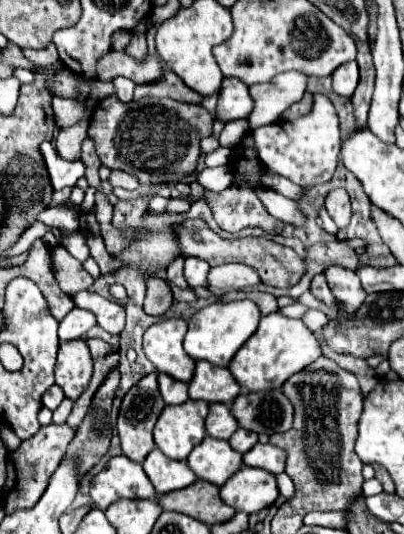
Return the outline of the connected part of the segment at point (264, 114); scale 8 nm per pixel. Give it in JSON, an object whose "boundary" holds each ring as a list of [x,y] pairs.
{"boundary":[[[302,72],[278,74],[272,82],[250,86],[254,110],[248,116],[250,128],[260,128],[276,122],[286,108],[302,100],[306,92],[306,76]]]}

